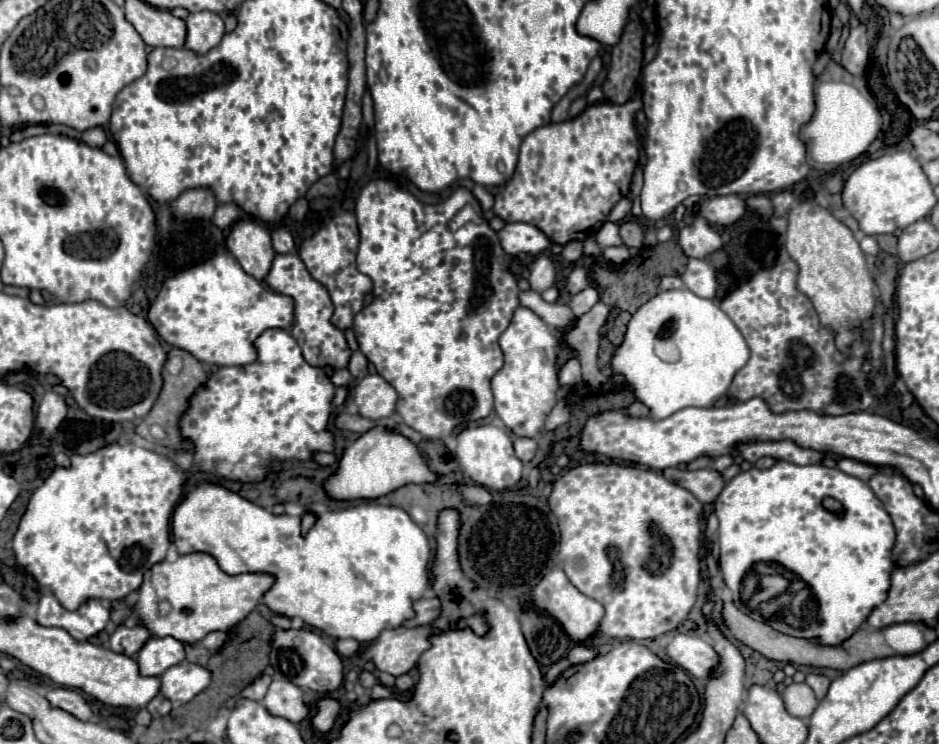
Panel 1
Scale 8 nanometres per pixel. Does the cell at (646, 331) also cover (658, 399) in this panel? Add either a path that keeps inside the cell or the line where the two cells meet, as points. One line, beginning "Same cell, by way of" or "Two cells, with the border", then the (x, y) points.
Same cell, by way of (652, 362)

